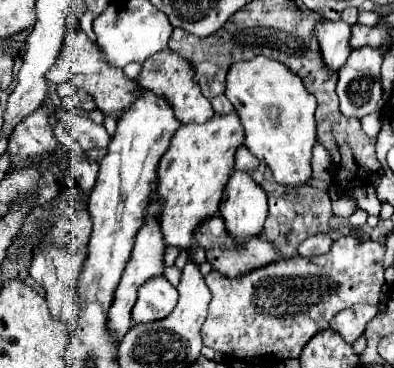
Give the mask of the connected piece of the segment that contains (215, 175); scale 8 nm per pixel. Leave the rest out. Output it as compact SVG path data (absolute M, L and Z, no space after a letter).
M236 111L214 113L212 121L204 125L180 125L168 151L164 153L158 165L158 195L162 201L162 235L166 245L178 245L182 249L190 247L194 229L208 215L218 213L218 205L228 183L230 173L234 171L236 149L242 147L244 135L240 117Z

